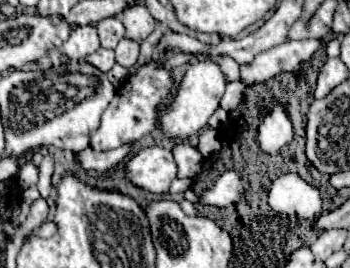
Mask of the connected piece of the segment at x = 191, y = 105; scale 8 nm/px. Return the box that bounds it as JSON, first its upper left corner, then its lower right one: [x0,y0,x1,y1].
[160,59,226,137]

